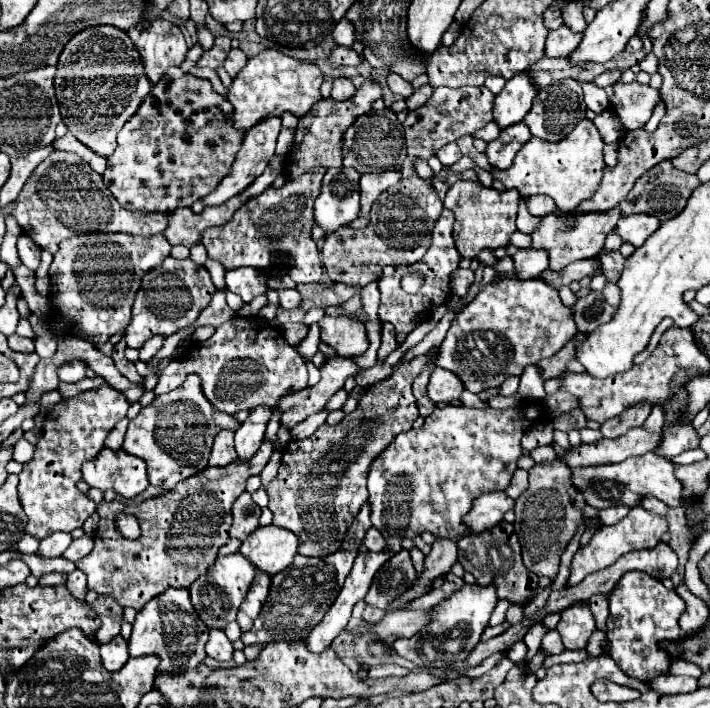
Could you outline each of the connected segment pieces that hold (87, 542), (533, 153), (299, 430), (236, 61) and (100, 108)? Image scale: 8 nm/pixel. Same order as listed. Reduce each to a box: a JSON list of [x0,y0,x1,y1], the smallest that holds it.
[[64,534,94,562],[490,120,604,212],[290,410,328,438],[224,48,248,78],[54,26,152,156]]

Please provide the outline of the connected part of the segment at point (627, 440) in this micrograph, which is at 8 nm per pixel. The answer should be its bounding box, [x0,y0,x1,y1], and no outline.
[560,426,660,468]

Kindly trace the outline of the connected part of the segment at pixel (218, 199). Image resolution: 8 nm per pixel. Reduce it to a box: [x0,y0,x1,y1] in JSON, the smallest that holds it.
[202,116,280,206]

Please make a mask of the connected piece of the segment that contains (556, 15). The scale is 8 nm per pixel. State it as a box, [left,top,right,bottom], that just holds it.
[544,8,562,30]

